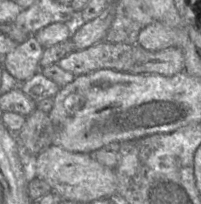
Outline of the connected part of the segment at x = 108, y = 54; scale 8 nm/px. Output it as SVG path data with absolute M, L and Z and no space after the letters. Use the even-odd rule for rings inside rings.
M101 41L85 50L72 51L56 64L76 77L100 69L129 72L133 45Z

